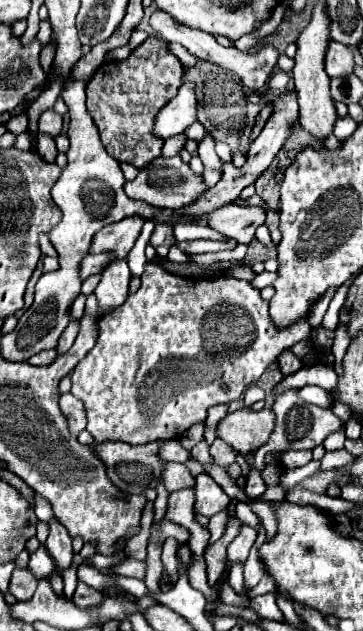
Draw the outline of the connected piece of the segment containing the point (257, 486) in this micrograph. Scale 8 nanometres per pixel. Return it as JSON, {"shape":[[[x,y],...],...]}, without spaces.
{"shape":[[[255,452],[247,454],[244,456],[245,461],[250,466],[250,476],[247,478],[246,485],[245,485],[245,492],[251,498],[257,498],[262,495],[266,489],[267,485],[260,476],[260,472],[255,469],[253,466],[253,459],[254,459]]]}

